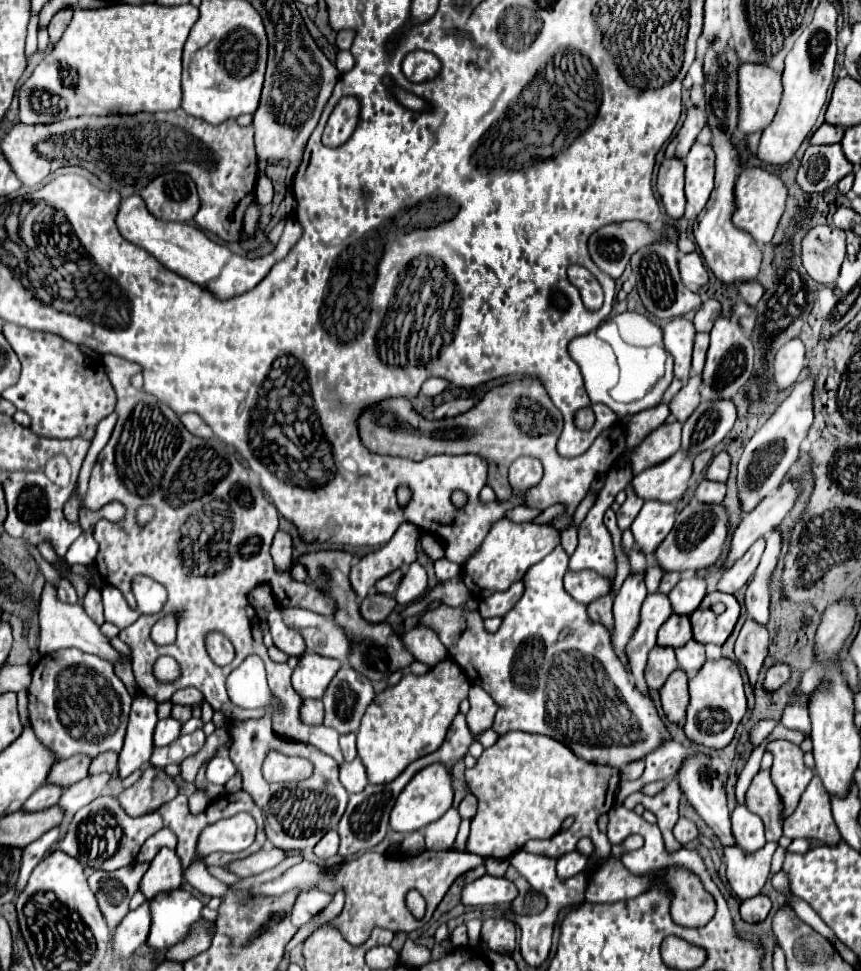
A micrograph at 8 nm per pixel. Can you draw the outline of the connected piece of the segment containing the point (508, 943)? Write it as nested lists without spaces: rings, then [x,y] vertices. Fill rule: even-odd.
[[[489,919],[489,923],[483,923],[481,941],[485,941],[491,951],[509,955],[515,949],[515,925],[507,919]]]

